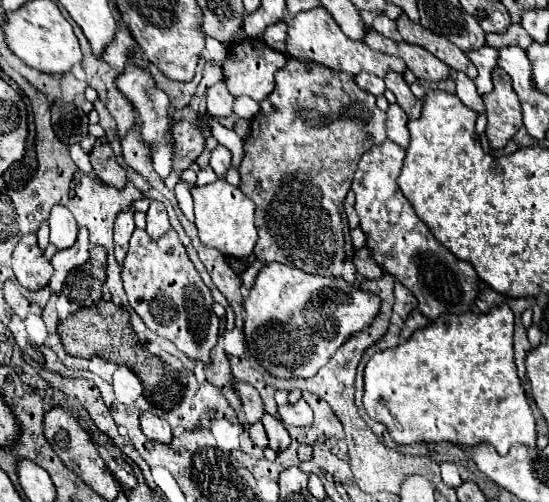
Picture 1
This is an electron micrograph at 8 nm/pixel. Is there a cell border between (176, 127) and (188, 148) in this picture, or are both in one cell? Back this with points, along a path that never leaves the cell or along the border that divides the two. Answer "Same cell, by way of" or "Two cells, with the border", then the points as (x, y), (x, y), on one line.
Same cell, by way of (178, 138)

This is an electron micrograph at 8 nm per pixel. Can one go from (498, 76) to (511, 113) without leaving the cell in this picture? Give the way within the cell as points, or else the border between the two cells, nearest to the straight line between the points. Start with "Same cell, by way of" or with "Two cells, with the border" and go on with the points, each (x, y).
Same cell, by way of (509, 112)

